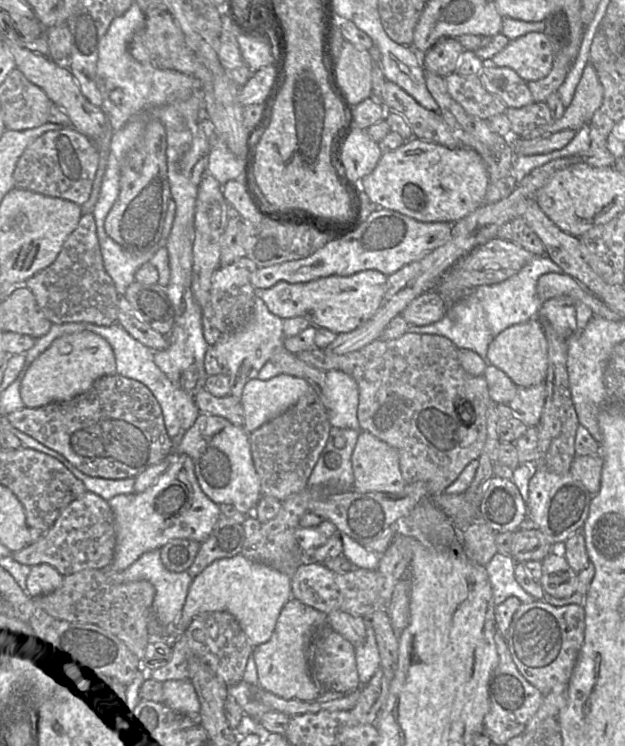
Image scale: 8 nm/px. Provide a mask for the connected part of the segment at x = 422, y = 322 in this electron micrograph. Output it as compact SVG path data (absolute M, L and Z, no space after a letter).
M431 290L411 301L400 315L409 325L426 326L441 320L445 313L445 299Z

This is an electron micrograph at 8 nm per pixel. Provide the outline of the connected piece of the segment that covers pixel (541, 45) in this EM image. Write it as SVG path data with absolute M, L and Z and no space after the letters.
M529 32L509 43L492 58L483 60L484 66L512 68L526 82L539 80L547 76L552 68L553 51L544 32Z

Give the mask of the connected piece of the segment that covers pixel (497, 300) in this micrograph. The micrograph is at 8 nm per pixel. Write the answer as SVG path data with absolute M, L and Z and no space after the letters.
M534 256L519 272L505 281L493 285L482 285L472 290L482 303L493 338L503 330L523 324L538 315L543 302L537 294L537 282L542 275L548 273L567 275L549 256Z

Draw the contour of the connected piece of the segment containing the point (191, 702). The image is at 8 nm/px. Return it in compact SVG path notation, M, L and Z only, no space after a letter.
M189 679L163 683L164 704L176 712L199 721L200 703Z

